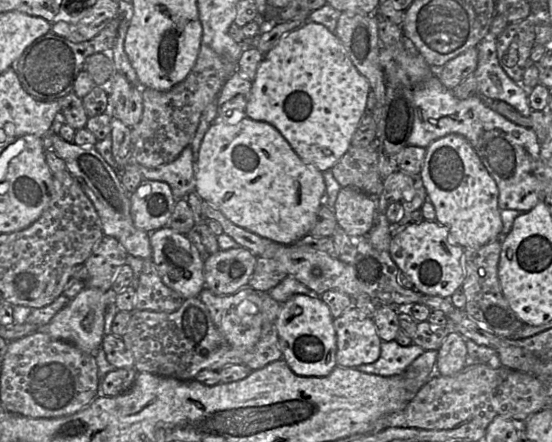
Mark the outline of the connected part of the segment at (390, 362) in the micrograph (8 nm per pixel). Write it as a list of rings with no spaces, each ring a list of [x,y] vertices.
[[[395,340],[382,341],[380,357],[374,363],[356,366],[357,370],[384,377],[403,374],[424,349],[418,345],[401,346]]]

